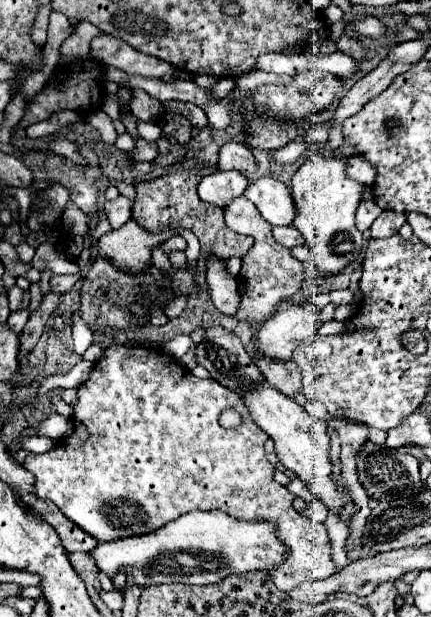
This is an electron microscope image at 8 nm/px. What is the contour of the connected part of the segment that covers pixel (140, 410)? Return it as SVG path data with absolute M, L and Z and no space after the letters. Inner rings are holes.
M110 345L110 347L104 349L102 357L96 361L88 381L78 387L78 403L74 405L74 417L72 419L74 419L72 437L64 439L62 443L56 443L54 449L50 449L50 451L46 451L42 455L30 453L26 457L26 461L24 461L24 469L28 469L36 477L36 495L40 499L54 501L58 505L58 509L62 513L66 513L68 519L72 519L80 529L84 529L86 533L96 537L100 543L112 541L112 539L122 539L122 537L132 537L132 535L140 535L140 533L150 533L152 529L156 529L160 525L166 525L168 521L174 521L176 517L180 517L180 515L184 515L188 511L222 509L228 515L238 517L238 519L252 519L252 521L268 519L268 521L276 521L278 523L278 537L288 545L290 557L286 559L284 565L278 565L276 569L272 569L268 573L272 575L274 585L280 591L290 591L290 589L294 589L296 585L300 585L304 581L322 581L322 579L326 579L326 577L330 577L334 573L334 563L332 563L332 557L330 557L330 539L328 539L326 527L318 525L318 523L312 523L308 517L296 513L296 509L292 507L294 495L286 487L278 485L272 479L274 465L266 459L266 451L264 451L264 443L266 443L268 435L258 425L254 425L254 421L250 417L250 411L248 411L248 407L244 405L244 401L242 401L242 397L238 393L218 385L214 379L198 379L198 377L194 377L188 369L184 369L176 359L172 359L162 349L138 347L138 345ZM228 407L234 407L238 413L242 413L244 423L238 429L224 429L218 423L220 413L224 409L228 409Z

